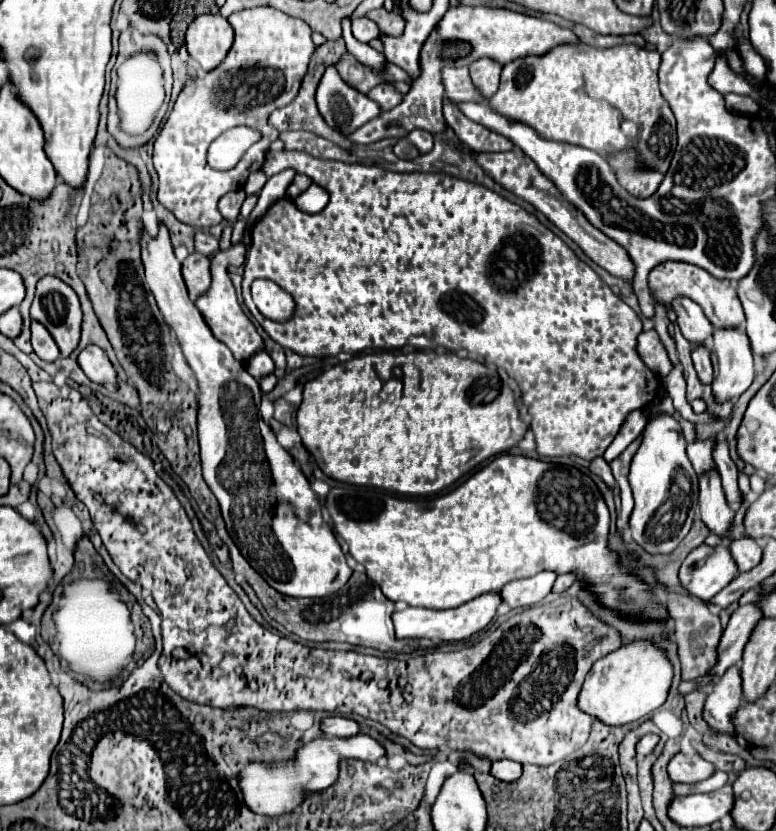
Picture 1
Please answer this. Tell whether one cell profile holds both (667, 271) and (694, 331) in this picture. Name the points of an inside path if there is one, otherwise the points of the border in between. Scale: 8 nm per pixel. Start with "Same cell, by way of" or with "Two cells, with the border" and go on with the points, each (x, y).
Two cells, with the border (668, 307), (670, 302), (675, 301), (678, 296), (687, 296), (700, 305), (706, 318), (708, 318), (715, 329)

